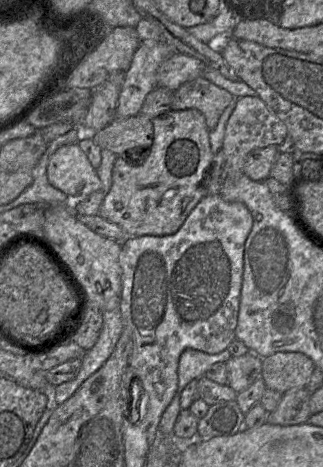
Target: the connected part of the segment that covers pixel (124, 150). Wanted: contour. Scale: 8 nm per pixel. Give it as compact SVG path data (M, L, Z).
M139 113L127 118L114 117L103 129L84 135L90 135L101 149L124 159L133 154L144 155L146 158L153 143L153 124L152 119Z

